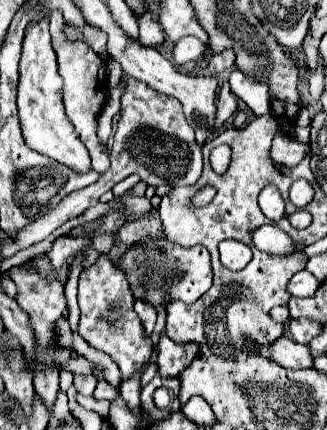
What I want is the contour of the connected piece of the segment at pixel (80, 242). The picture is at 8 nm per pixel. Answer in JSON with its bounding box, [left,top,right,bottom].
[48,237,90,269]

